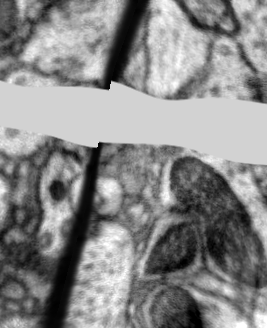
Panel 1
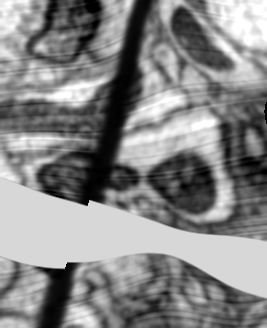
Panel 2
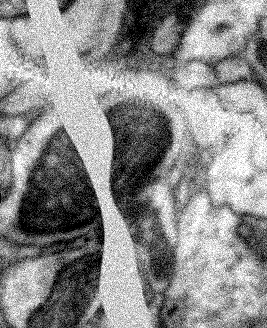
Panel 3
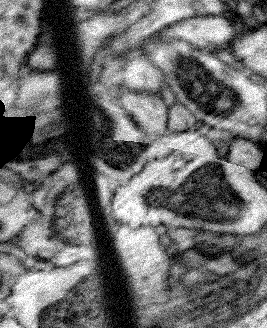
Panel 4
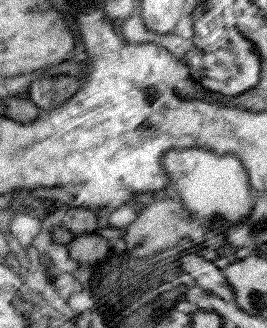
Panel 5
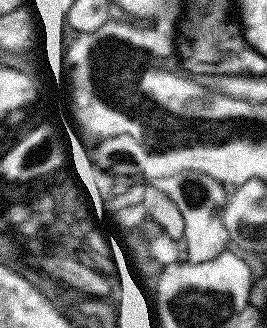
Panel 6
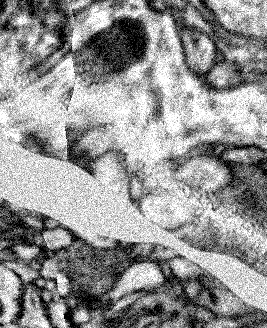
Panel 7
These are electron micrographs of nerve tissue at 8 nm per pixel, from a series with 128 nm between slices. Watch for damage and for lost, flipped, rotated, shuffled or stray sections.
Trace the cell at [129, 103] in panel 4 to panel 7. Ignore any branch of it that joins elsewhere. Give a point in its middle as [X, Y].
[199, 51]

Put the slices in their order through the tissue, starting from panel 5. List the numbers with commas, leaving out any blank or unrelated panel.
5, 7, 6, 2, 4, 3, 1

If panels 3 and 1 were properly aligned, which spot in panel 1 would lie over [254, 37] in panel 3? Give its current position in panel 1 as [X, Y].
[73, 63]

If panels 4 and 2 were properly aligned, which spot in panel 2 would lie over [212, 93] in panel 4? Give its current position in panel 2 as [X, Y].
[216, 61]

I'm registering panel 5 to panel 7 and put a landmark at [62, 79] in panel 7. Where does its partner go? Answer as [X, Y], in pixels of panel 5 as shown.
[177, 106]

